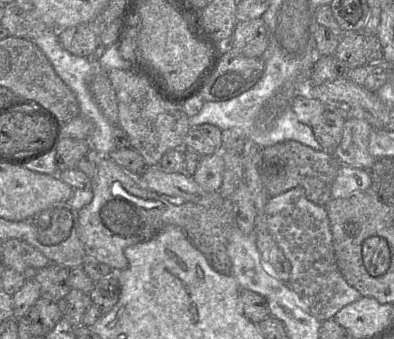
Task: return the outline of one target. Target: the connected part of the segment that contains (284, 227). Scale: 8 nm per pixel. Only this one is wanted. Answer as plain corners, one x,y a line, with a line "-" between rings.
301,187
269,197
264,214
268,232
291,264
287,284
310,315
321,322
333,319
339,310
362,296
346,282
337,266
325,208
309,201

